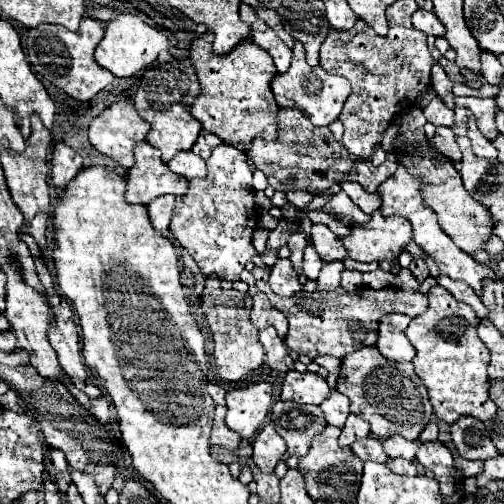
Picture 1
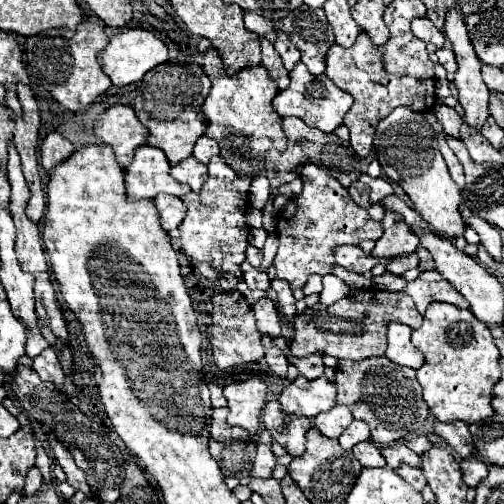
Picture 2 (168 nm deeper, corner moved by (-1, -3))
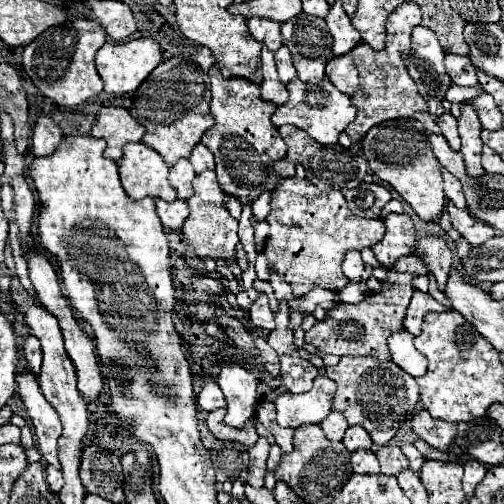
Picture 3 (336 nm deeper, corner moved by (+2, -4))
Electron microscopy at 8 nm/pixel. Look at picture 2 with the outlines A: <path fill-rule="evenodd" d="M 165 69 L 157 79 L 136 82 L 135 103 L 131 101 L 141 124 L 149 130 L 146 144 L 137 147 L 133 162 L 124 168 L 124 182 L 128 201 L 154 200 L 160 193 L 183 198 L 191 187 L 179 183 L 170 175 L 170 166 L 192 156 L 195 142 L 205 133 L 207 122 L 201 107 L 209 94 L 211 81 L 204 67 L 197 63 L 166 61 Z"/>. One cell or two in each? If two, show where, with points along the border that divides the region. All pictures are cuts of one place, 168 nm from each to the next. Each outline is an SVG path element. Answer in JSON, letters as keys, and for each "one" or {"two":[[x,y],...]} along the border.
{"A":{"two":[[146,144],[157,147],[166,156],[170,165]]}}

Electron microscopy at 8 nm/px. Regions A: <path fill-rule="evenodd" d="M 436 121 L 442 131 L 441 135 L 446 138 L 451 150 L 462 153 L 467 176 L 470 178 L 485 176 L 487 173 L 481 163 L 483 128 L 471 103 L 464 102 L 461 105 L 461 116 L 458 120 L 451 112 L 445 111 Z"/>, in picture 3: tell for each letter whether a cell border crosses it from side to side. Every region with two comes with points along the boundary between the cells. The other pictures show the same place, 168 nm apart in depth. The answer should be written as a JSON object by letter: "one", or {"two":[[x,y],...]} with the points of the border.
{"A":{"two":[[457,120],[460,139],[459,151]]}}

